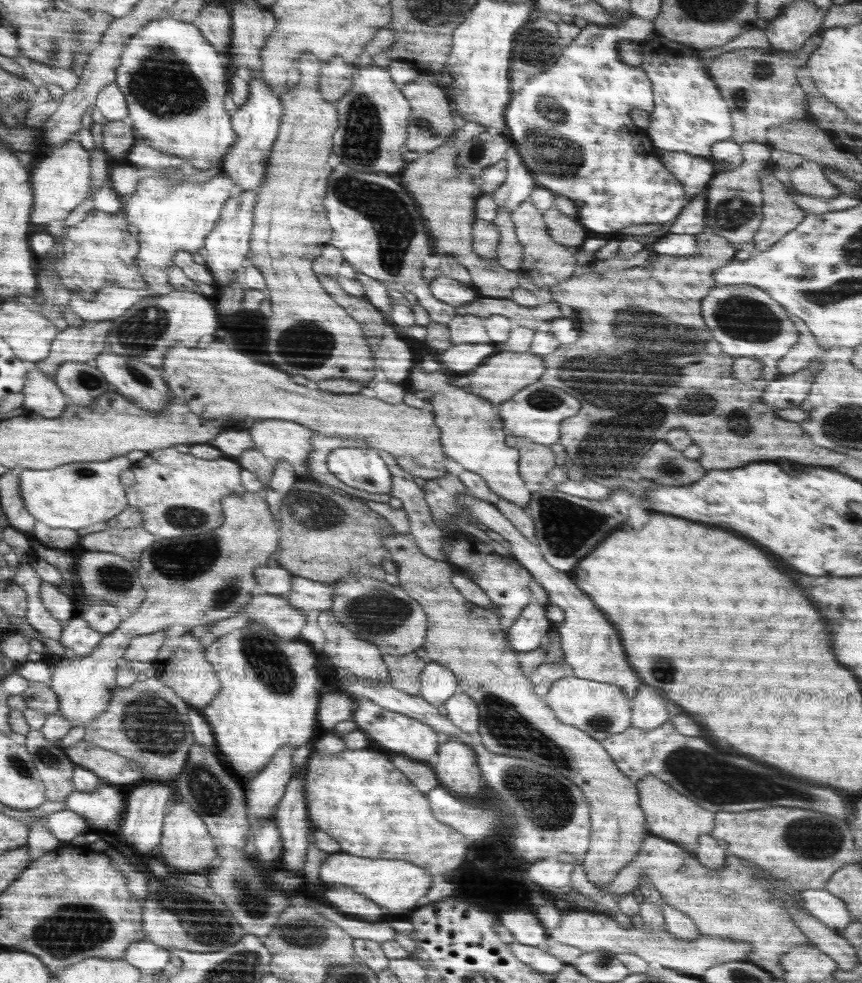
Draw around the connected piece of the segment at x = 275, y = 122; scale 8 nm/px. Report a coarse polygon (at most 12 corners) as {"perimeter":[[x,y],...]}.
{"perimeter":[[250,74],[222,164],[239,193],[263,183],[284,105]]}

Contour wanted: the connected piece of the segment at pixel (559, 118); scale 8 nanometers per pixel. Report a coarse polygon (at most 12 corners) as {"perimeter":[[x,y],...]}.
{"perimeter":[[582,28],[511,93],[507,137],[592,232],[664,224],[688,201],[629,115],[654,108],[619,42]]}

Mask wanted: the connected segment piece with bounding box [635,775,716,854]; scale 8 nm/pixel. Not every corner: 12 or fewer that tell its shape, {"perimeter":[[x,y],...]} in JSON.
{"perimeter":[[657,776],[635,785],[650,834],[695,854],[715,814]]}

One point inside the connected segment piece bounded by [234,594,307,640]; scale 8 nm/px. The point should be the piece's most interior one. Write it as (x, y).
(274, 612)

